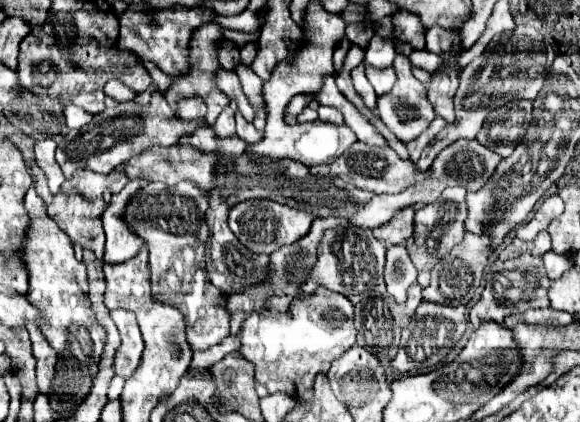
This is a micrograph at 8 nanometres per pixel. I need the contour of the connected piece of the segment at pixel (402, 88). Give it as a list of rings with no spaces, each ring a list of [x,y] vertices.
[[[399,54],[399,56],[395,58],[393,66],[395,66],[395,72],[397,72],[397,76],[399,76],[399,82],[393,86],[391,92],[379,96],[379,100],[377,100],[377,114],[381,116],[383,124],[385,124],[401,142],[407,144],[407,142],[415,140],[415,138],[431,124],[431,120],[433,120],[437,114],[435,114],[431,102],[427,100],[427,90],[425,90],[425,86],[411,74],[411,62],[409,62],[409,58],[403,56],[403,54]]]

